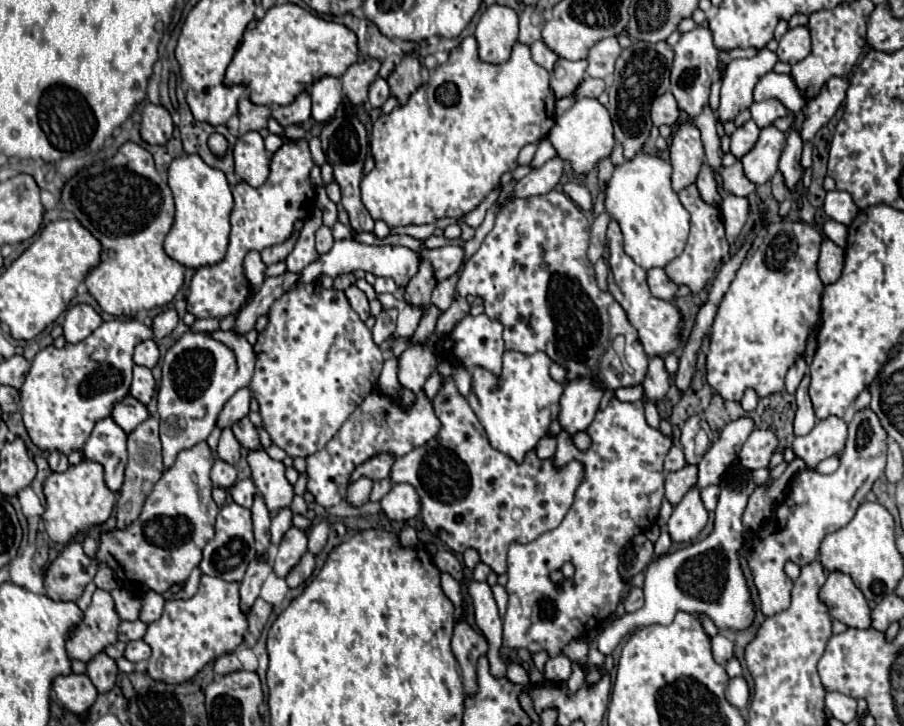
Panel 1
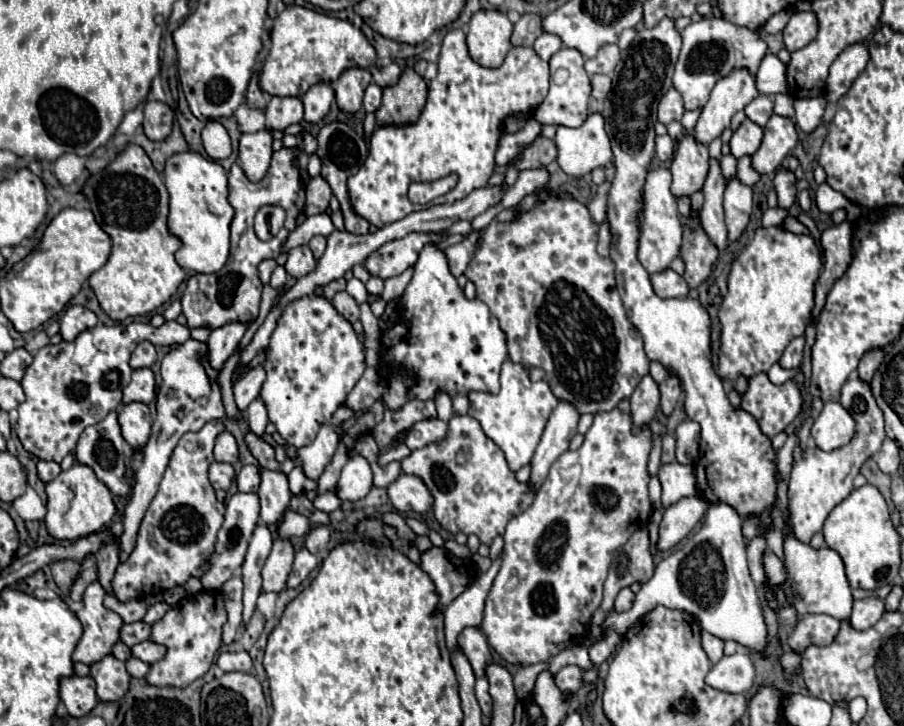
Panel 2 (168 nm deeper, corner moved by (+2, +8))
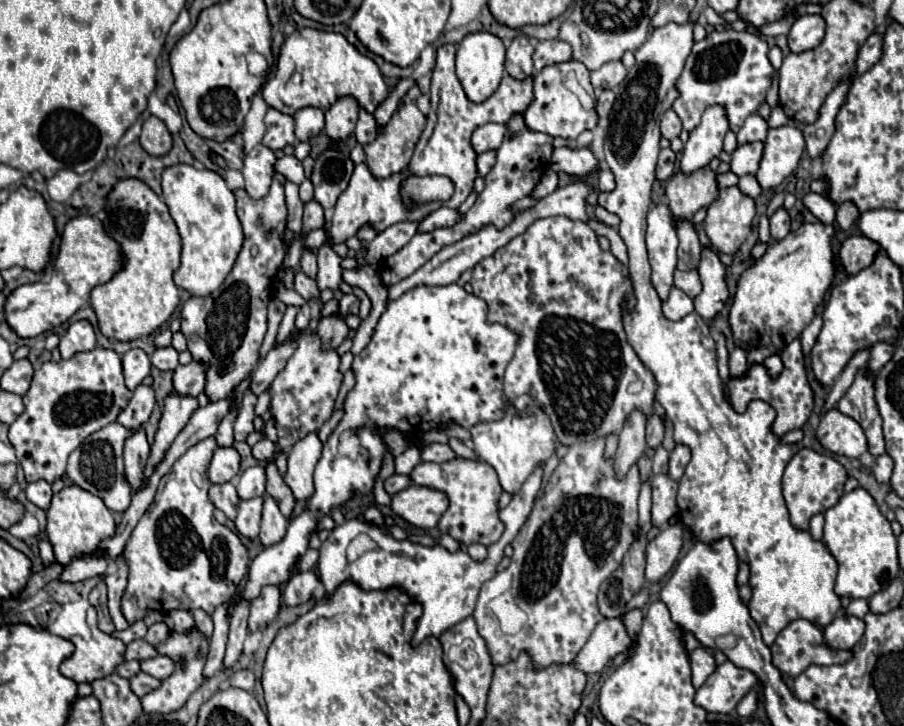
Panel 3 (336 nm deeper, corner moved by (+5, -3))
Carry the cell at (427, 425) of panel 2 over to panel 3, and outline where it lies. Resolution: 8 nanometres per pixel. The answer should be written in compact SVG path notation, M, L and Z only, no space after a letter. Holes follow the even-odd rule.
M428 444L422 448L422 460L424 462L436 462L436 464L442 464L442 462L450 462L458 458L452 448L448 444Z

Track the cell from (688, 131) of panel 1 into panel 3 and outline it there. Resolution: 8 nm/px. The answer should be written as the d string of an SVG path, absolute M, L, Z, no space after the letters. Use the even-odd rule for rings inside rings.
M710 166L700 168L692 176L684 176L678 172L672 176L666 196L668 206L674 216L692 218L700 208L708 208L716 198L716 172Z

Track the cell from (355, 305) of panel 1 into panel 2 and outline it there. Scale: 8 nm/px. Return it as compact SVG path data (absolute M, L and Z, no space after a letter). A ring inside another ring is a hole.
M339 291L333 297L333 305L335 309L339 309L339 313L343 313L343 317L347 317L347 321L355 323L359 319L359 305L347 291Z

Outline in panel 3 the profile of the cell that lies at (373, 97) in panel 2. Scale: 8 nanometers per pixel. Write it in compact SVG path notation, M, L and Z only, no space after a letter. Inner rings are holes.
M360 110L360 118L356 122L356 130L354 130L354 136L358 140L358 144L368 144L376 138L376 120L372 114Z

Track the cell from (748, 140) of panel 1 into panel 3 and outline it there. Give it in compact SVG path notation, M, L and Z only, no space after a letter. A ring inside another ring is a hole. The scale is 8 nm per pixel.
M752 142L752 144L744 144L738 146L732 152L732 172L736 176L746 176L746 174L756 174L758 172L758 164L762 160L762 150L764 144L762 142Z

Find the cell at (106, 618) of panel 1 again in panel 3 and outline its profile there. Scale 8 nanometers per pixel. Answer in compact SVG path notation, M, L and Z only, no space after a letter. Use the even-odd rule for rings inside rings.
M88 608L86 622L92 632L90 640L84 640L82 636L72 636L70 642L74 644L74 654L62 662L60 674L80 682L94 682L98 678L106 678L114 674L116 666L124 662L124 642L116 640L114 636L108 636L98 630L96 626L96 610Z

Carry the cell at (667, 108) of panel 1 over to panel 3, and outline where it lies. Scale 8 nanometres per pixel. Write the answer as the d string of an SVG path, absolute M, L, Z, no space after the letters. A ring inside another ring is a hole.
M674 110L664 112L662 122L660 122L660 130L662 130L662 136L668 138L668 140L676 138L676 136L682 132L682 122L680 122L680 118L676 116Z

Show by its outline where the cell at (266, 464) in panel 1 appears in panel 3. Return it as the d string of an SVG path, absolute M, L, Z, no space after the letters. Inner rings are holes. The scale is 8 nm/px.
M264 496L264 510L262 510L262 526L260 526L260 542L264 546L272 546L280 542L286 534L288 518L276 508L276 502L270 496Z

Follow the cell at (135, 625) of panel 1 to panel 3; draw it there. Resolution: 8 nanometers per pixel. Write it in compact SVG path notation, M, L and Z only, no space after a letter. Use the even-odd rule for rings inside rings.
M134 640L132 644L126 646L126 660L148 660L148 658L156 658L158 650L154 646L150 646L144 640Z

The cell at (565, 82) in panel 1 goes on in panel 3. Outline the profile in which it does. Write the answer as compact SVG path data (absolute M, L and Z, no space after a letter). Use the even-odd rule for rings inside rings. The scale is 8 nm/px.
M578 60L572 62L564 62L564 64L554 64L548 68L542 68L540 72L536 72L534 76L534 100L528 106L528 110L524 112L526 124L528 128L536 130L536 132L546 132L550 136L562 136L562 138L578 138L578 134L582 134L584 130L594 130L598 126L598 114L586 112L578 100L578 96L574 92L570 92L564 86L564 80L568 74L574 74L578 84L594 98L594 88L590 84L590 72L588 68L584 68L584 64L580 64Z

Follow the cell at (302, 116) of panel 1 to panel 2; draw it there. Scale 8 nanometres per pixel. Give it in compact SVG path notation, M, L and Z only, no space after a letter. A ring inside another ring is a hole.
M271 97L265 115L267 129L283 131L287 125L303 121L303 101L299 97Z

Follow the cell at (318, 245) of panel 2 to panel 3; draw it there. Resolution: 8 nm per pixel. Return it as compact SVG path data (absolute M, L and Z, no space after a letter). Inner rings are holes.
M306 250L306 252L302 254L300 268L302 268L302 272L304 272L306 276L310 276L310 278L316 278L316 274L318 274L318 268L316 268L316 256L314 256L314 252Z

